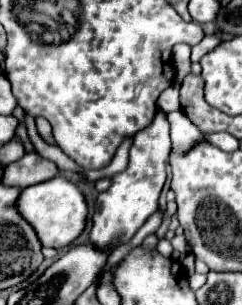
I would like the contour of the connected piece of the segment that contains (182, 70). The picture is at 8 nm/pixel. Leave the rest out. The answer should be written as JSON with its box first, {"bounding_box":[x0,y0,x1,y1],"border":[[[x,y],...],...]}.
{"bounding_box":[172,43,190,83],"border":[[[178,43],[172,49],[174,63],[176,63],[176,81],[180,83],[190,73],[190,45]]]}

